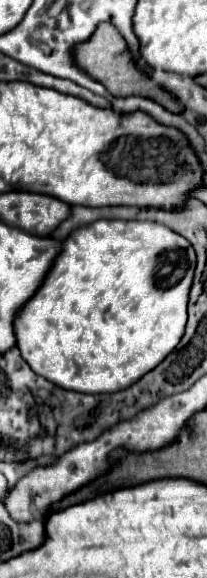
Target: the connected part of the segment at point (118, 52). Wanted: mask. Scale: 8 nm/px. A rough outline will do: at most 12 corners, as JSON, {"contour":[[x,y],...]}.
{"contour":[[111,23],[75,47],[75,61],[117,97],[185,107],[135,65]]}

